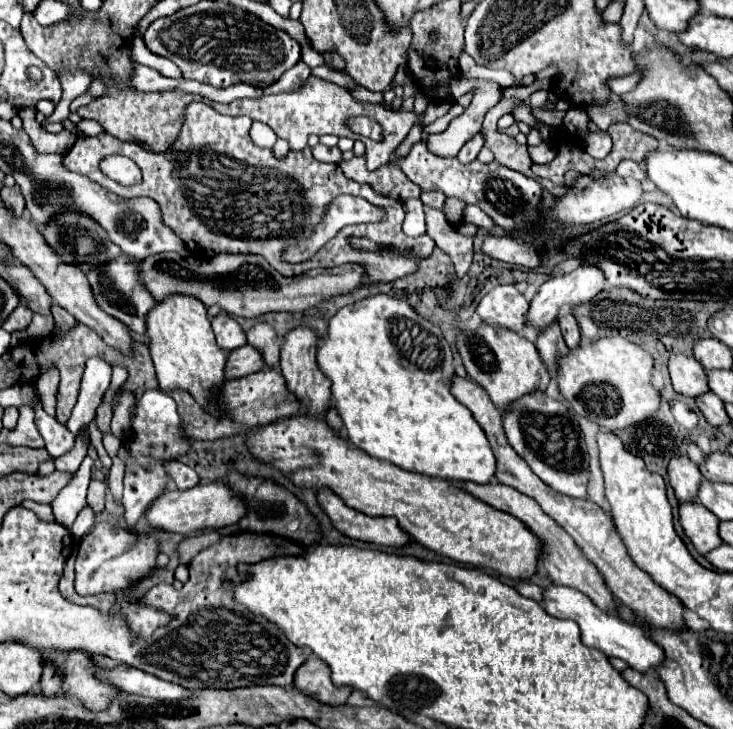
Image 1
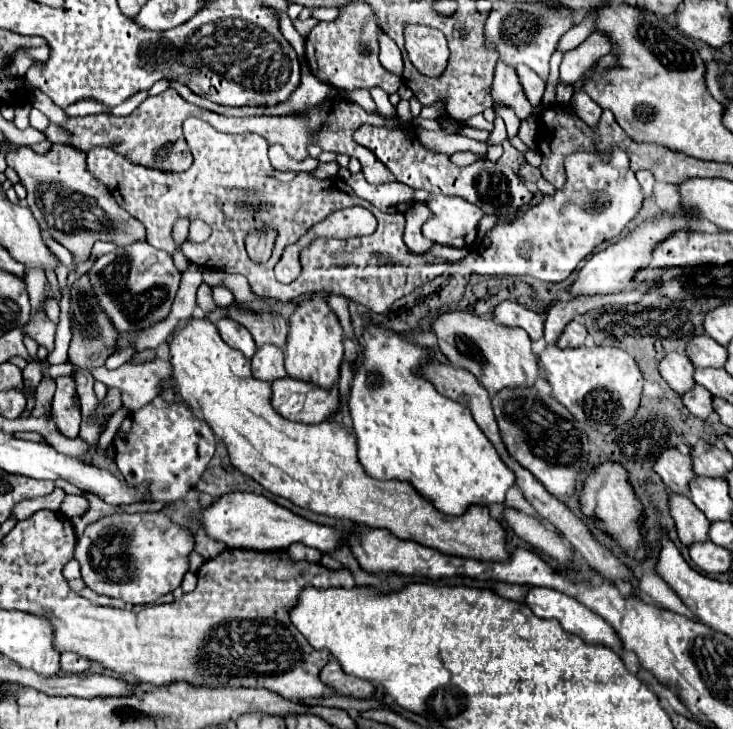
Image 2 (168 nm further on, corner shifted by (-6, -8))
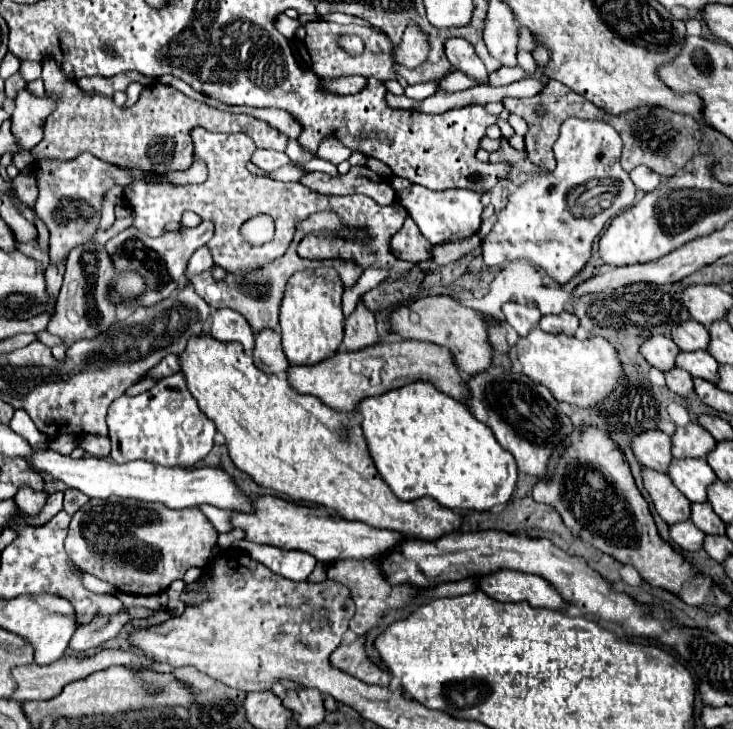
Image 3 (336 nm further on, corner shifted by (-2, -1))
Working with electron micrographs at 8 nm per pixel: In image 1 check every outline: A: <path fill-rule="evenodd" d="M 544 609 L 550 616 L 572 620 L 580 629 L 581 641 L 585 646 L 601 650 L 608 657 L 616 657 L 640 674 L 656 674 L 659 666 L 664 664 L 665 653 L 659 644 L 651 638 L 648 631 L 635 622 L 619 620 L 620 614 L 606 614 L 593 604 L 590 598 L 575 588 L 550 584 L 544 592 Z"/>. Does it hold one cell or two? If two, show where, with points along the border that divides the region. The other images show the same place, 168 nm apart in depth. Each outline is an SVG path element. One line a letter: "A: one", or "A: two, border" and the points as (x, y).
A: one

